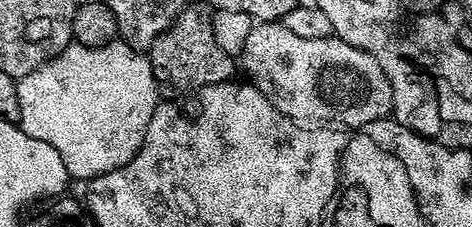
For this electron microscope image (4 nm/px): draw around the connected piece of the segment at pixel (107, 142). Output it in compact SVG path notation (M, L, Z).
M73 41L70 42L68 47L64 47L50 63L44 63L39 69L35 69L17 80L17 96L19 97L19 109L21 110L19 126L31 137L39 137L39 141L47 141L47 145L59 149L59 157L63 157L63 165L67 165L70 180L82 179L82 181L88 181L107 171L119 169L123 165L127 165L127 161L134 159L137 151L143 145L147 125L151 121L151 113L157 108L159 102L159 88L153 76L153 66L149 63L148 54L136 55L129 47L132 46L125 41L114 41L108 43L106 47L84 47L81 43Z

